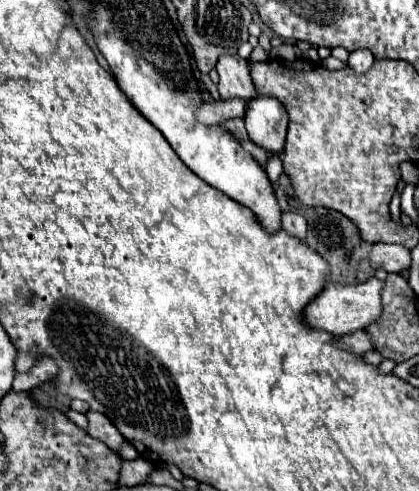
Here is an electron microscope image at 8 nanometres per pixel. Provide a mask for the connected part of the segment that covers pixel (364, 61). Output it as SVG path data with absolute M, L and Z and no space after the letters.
M355 50L355 52L351 52L351 56L347 60L347 64L357 74L365 74L373 66L373 62L375 62L375 58L373 58L373 54L369 50Z

